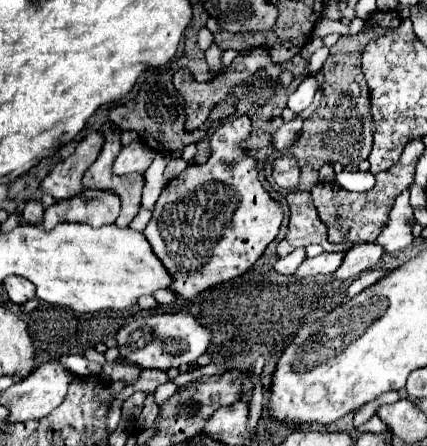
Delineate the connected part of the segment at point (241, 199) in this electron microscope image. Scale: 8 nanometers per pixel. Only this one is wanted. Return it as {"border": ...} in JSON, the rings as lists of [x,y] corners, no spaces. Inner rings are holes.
{"border":[[[247,116],[221,122],[221,126],[211,136],[211,158],[205,164],[187,166],[179,174],[179,178],[173,178],[163,188],[153,210],[153,218],[145,228],[145,238],[149,240],[151,250],[173,278],[169,290],[173,290],[183,300],[189,300],[211,286],[229,282],[245,274],[279,232],[283,210],[261,186],[253,158],[249,158],[247,152],[241,150],[241,140],[249,136],[249,130],[251,120]]]}

